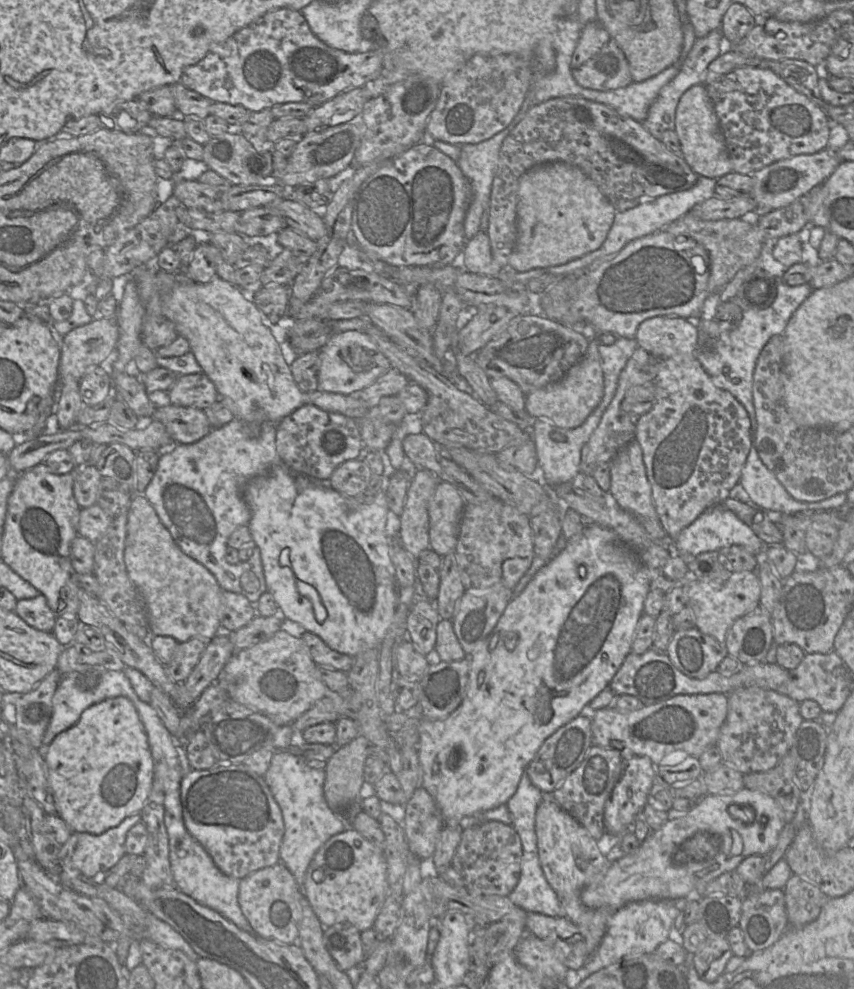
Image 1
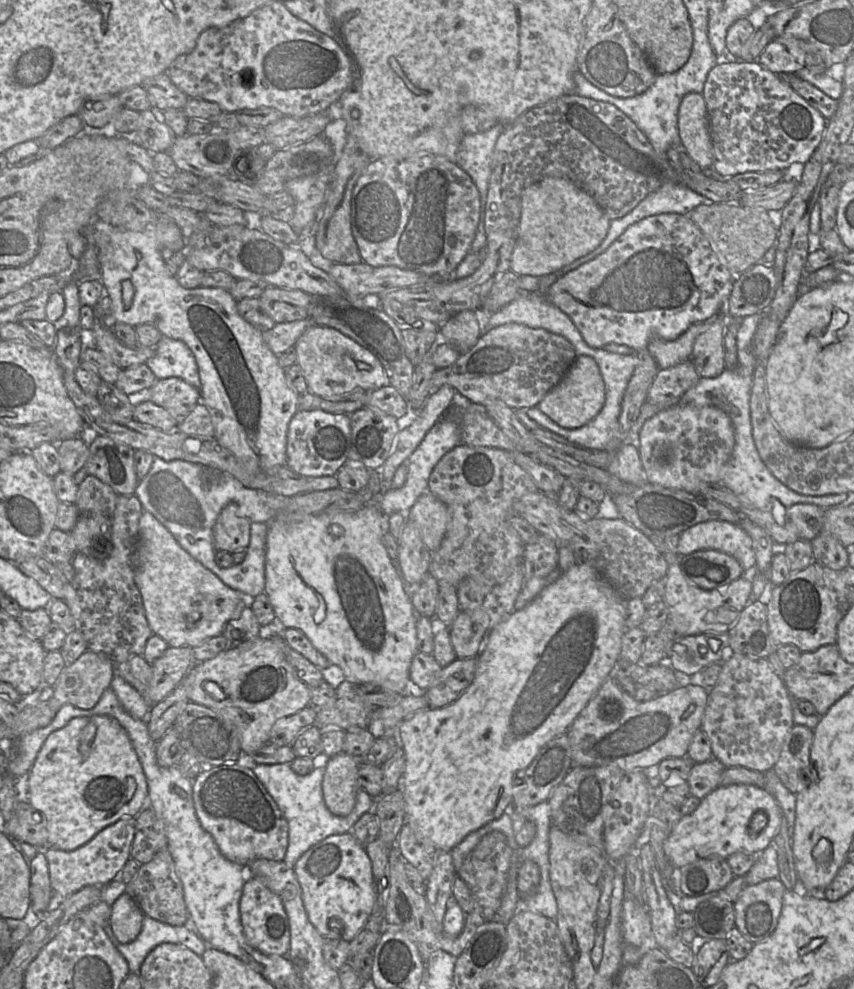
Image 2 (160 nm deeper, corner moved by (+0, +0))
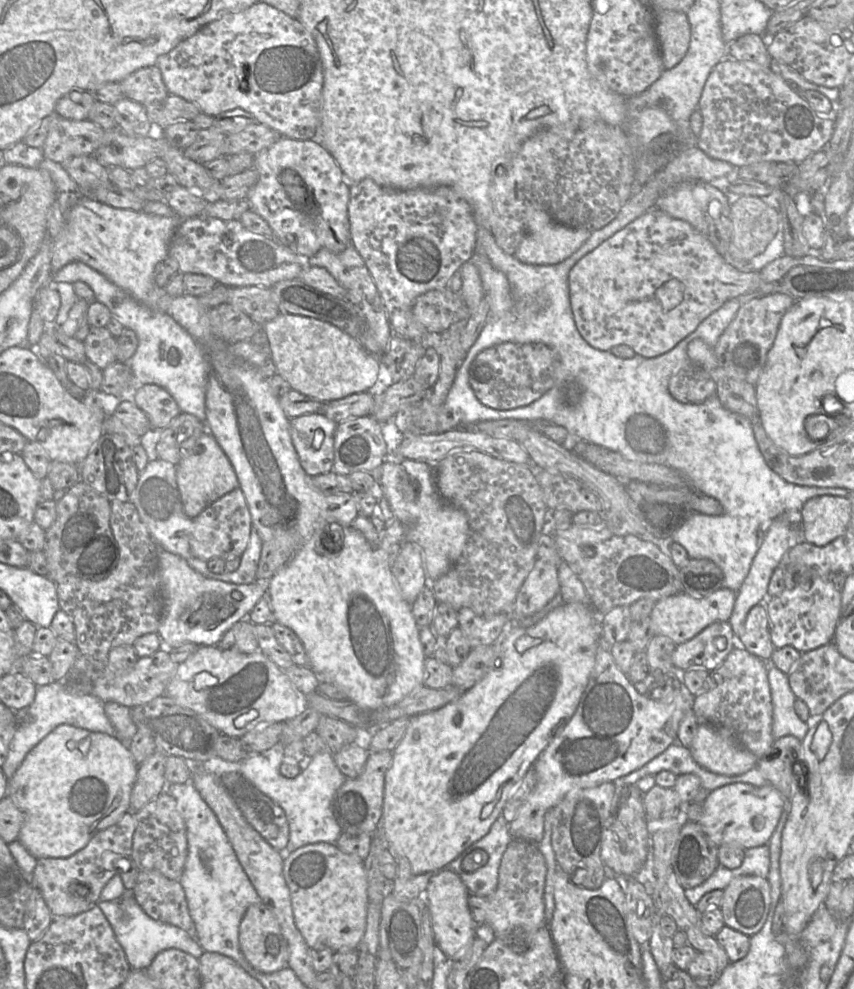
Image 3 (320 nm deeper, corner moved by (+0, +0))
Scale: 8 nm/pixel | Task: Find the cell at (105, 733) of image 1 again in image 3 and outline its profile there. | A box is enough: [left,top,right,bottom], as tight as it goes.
[7,724,138,860]

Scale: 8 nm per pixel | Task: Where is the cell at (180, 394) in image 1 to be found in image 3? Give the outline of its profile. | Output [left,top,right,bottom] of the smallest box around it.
[133,385,181,430]

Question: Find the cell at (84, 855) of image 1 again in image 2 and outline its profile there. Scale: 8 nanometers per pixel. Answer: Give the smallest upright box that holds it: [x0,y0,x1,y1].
[44,816,136,899]

